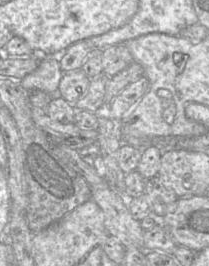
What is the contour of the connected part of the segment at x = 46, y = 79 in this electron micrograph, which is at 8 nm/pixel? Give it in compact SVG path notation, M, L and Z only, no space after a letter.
M60 52L46 54L39 57L40 64L36 70L20 80L20 84L26 90L42 90L49 94L57 94L59 82L64 74L59 59Z

